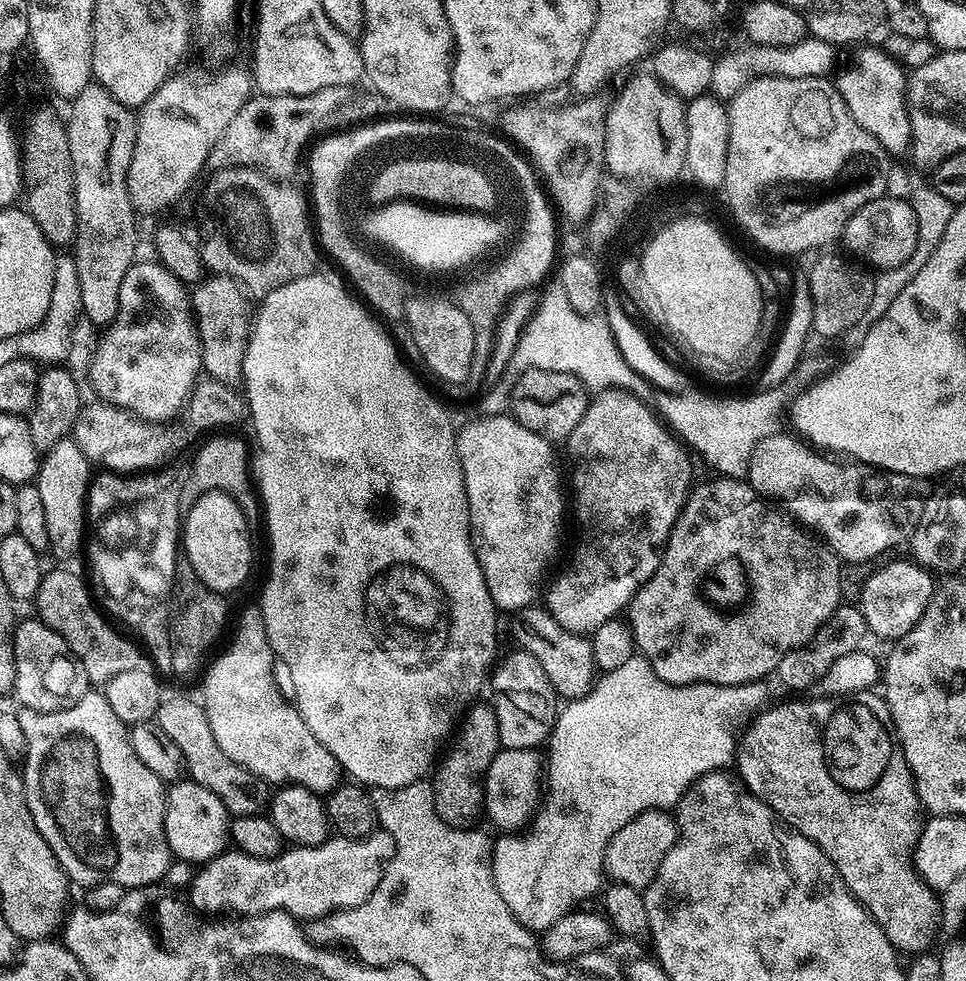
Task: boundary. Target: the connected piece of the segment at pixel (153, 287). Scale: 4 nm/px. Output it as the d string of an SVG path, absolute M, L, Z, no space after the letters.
M134 262L126 270L126 278L122 278L122 288L118 290L120 299L120 309L115 320L103 329L104 337L96 344L96 353L92 356L92 365L88 368L88 380L92 383L92 388L97 392L99 399L106 404L112 404L115 408L121 408L132 413L133 416L139 416L145 422L167 422L175 420L180 415L182 409L188 403L188 395L192 392L192 387L196 385L198 377L202 372L200 363L200 335L196 333L196 321L192 315L192 306L190 303L190 292L185 285L180 283L170 270L166 270L163 264L153 262L153 264L140 264Z

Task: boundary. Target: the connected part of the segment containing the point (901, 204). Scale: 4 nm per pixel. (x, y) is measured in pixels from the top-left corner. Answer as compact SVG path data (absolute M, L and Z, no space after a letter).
M885 194L874 202L866 202L866 206L854 213L844 227L842 244L853 252L851 255L857 261L868 266L873 264L876 270L902 266L902 262L914 254L914 246L918 246L918 218L914 218L911 203L892 195Z

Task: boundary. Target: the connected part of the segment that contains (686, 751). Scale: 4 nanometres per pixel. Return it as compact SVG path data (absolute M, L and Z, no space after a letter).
M637 654L630 658L630 662L624 663L623 666L618 666L618 670L610 670L603 673L593 683L592 690L587 692L582 698L567 701L559 709L555 723L551 728L551 735L548 736L546 741L546 749L548 748L548 756L546 754L546 795L543 797L542 805L531 821L530 829L525 834L497 835L492 846L492 863L496 866L500 866L500 864L548 864L548 868L504 868L501 872L499 869L495 873L498 894L502 894L502 902L506 902L510 914L514 914L514 918L518 918L518 922L522 922L524 928L528 928L534 934L543 934L547 928L554 926L554 922L558 922L558 918L562 918L568 912L573 911L574 906L583 905L580 903L583 900L590 899L596 891L597 895L606 880L604 855L606 854L606 846L610 842L610 838L614 838L614 834L618 834L618 830L622 830L622 826L626 826L626 822L638 818L638 814L653 810L675 809L683 798L684 793L687 792L688 787L695 780L705 776L707 772L727 769L736 759L736 745L738 743L737 733L732 733L732 728L738 727L737 729L739 729L741 727L740 719L744 716L744 708L749 708L754 714L768 702L766 701L768 698L766 685L767 683L764 680L755 680L749 684L735 684L734 686L662 682L662 678L658 678L658 674L654 674L650 662Z

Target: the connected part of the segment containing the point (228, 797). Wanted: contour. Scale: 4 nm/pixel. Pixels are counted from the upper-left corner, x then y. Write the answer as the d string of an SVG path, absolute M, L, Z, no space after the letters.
M172 692L161 695L156 711L155 724L166 730L166 735L182 750L187 775L194 782L206 786L210 794L218 794L222 806L226 806L229 817L259 816L270 803L270 785L261 776L255 776L250 770L238 766L218 746L210 724L204 713L204 705L199 699L191 700L184 692Z

